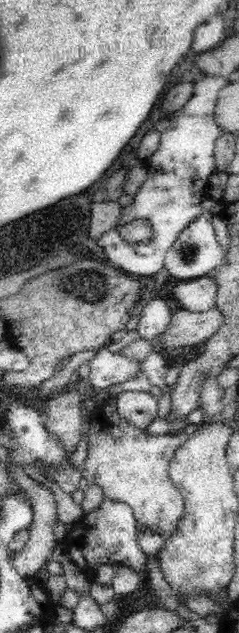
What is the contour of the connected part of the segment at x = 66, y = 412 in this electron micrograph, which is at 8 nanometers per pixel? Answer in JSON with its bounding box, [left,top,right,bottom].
[44,386,84,456]

